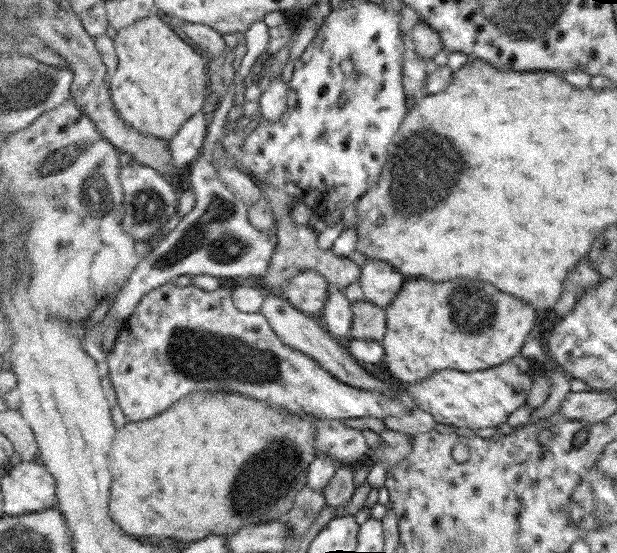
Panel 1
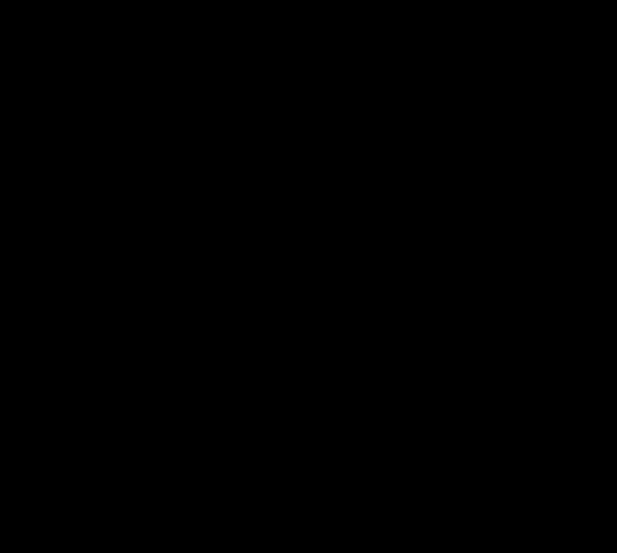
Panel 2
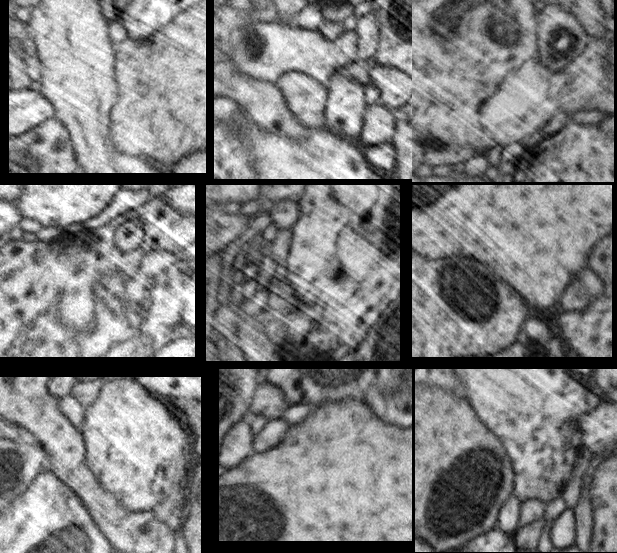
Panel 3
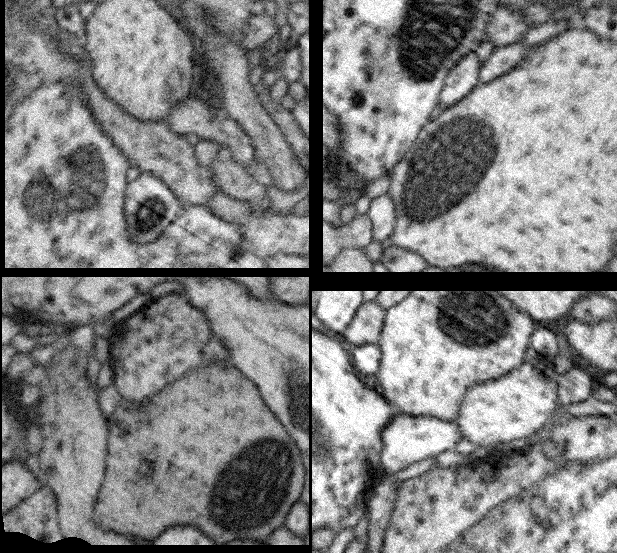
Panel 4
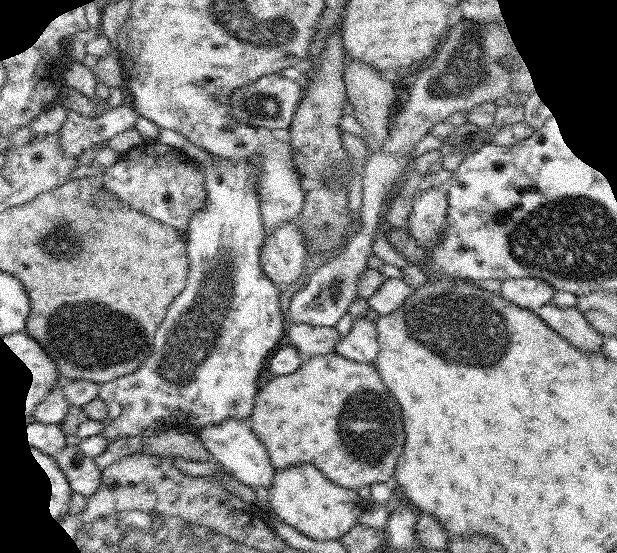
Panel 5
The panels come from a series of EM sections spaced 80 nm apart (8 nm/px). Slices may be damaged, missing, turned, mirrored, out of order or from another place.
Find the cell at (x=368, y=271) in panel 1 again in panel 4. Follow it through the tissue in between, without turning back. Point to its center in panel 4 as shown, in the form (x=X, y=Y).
(x=407, y=267)

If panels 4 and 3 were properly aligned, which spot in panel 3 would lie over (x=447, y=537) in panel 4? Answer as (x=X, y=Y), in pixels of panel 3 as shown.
(x=24, y=309)

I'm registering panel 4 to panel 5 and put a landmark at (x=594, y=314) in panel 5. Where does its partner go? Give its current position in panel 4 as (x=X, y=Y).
(x=518, y=32)

